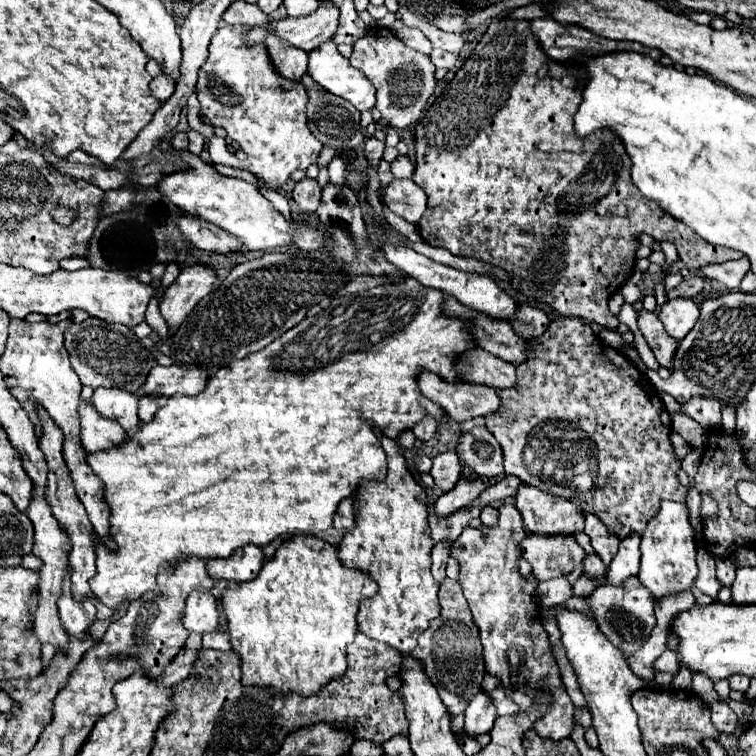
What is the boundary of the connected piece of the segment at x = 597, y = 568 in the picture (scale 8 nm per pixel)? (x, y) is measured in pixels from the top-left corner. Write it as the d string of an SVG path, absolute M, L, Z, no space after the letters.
M588 554L582 566L584 566L584 574L586 574L586 578L594 580L594 582L596 582L596 586L602 586L602 584L604 584L606 564L604 564L596 554Z

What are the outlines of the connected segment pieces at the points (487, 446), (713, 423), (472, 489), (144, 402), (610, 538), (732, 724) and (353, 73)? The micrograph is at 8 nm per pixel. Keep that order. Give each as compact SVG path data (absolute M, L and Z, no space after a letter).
M476 426L466 432L456 450L458 458L462 458L472 470L480 476L502 476L504 474L504 458L502 446L486 426Z
M692 398L684 404L686 414L700 422L708 430L716 430L720 426L720 404L712 398Z
M460 478L458 484L456 484L450 492L444 492L444 494L438 498L438 502L434 504L434 514L436 514L438 518L456 514L458 510L470 506L472 500L476 500L484 488L486 488L486 486L482 484L480 478L478 478L478 480Z
M142 396L140 398L140 406L138 406L138 412L140 412L140 420L146 422L146 420L152 420L152 414L160 408L158 400L150 398L150 396Z
M584 514L584 518L586 518L586 528L584 528L584 532L590 536L596 554L608 564L608 562L614 558L620 540L618 540L614 534L610 534L610 532L606 530L606 526L604 526L594 514Z
M712 704L710 710L712 710L712 722L718 728L718 732L734 732L738 718L728 704Z
M332 40L320 44L308 56L308 74L324 90L352 102L360 112L374 106L374 86L336 50Z

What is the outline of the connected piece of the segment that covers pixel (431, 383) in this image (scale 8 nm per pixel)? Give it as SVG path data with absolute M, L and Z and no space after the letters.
M420 370L418 386L428 400L440 404L458 422L486 416L488 410L496 410L500 406L498 396L490 386L466 380L446 382L442 376L430 374L428 370Z

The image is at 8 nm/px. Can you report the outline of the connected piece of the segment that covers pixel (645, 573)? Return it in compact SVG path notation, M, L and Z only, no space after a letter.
M664 500L660 504L660 512L650 520L648 528L642 534L640 552L642 560L640 560L638 578L640 584L652 592L656 604L660 604L660 600L666 596L676 596L692 590L692 586L696 584L698 566L696 566L696 544L688 522L686 504L670 500Z

